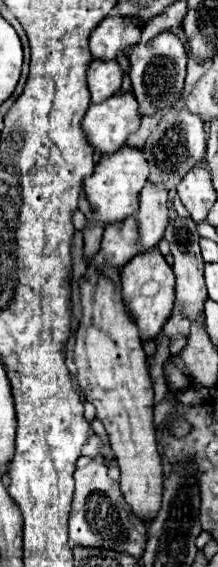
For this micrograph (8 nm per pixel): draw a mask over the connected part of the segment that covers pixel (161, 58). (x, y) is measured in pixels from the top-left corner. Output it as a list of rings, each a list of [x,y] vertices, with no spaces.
[[[163,32],[161,36],[155,36],[147,44],[137,44],[129,52],[129,78],[133,84],[133,94],[137,102],[141,104],[141,116],[153,114],[167,104],[173,106],[181,94],[183,94],[183,82],[185,82],[185,66],[187,66],[187,52],[183,42],[169,32]]]

